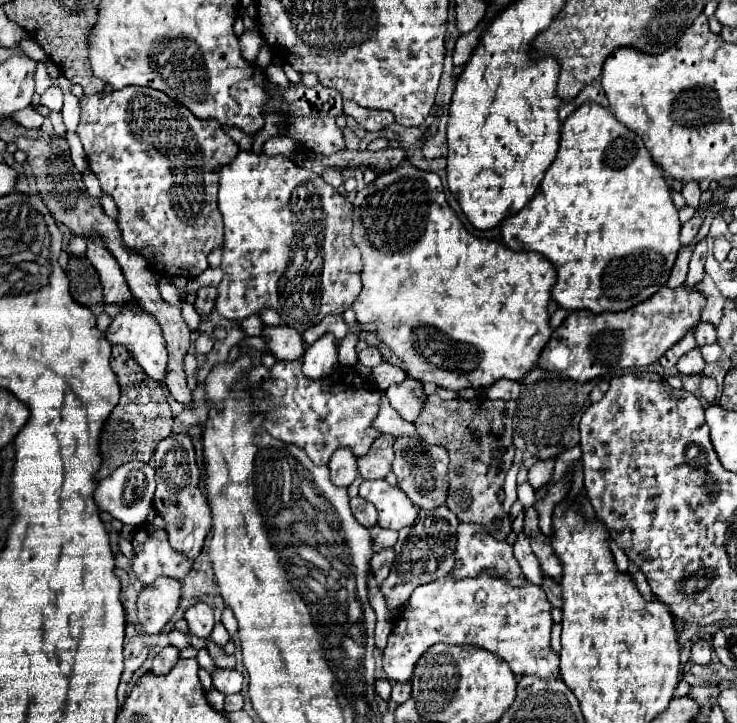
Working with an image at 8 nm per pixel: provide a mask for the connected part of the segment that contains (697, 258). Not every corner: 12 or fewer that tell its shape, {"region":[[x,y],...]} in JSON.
{"region":[[701,239],[689,263],[687,283],[697,285],[703,277],[707,241]]}

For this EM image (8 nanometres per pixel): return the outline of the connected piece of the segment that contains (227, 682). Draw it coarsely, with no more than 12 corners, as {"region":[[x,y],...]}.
{"region":[[217,669],[213,687],[225,695],[239,693],[243,675],[239,671]]}

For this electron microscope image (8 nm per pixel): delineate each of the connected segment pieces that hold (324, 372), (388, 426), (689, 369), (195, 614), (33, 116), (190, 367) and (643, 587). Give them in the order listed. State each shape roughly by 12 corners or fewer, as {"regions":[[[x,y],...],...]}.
{"regions":[[[323,335],[303,355],[303,375],[325,379],[337,365],[333,335]],[[381,391],[373,427],[393,437],[415,435],[415,425],[399,417]],[[699,347],[677,363],[679,373],[701,373],[705,361]],[[199,601],[185,611],[189,633],[209,637],[213,607]],[[30,106],[6,117],[28,129],[39,128],[44,117]],[[193,353],[185,355],[185,373],[189,389],[195,387],[195,355]],[[631,563],[629,573],[645,599],[653,599],[645,575]]]}

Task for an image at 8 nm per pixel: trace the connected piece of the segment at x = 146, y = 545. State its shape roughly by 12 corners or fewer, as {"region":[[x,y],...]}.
{"region":[[165,529],[135,535],[131,565],[145,585],[183,579],[191,559],[173,551]]}

